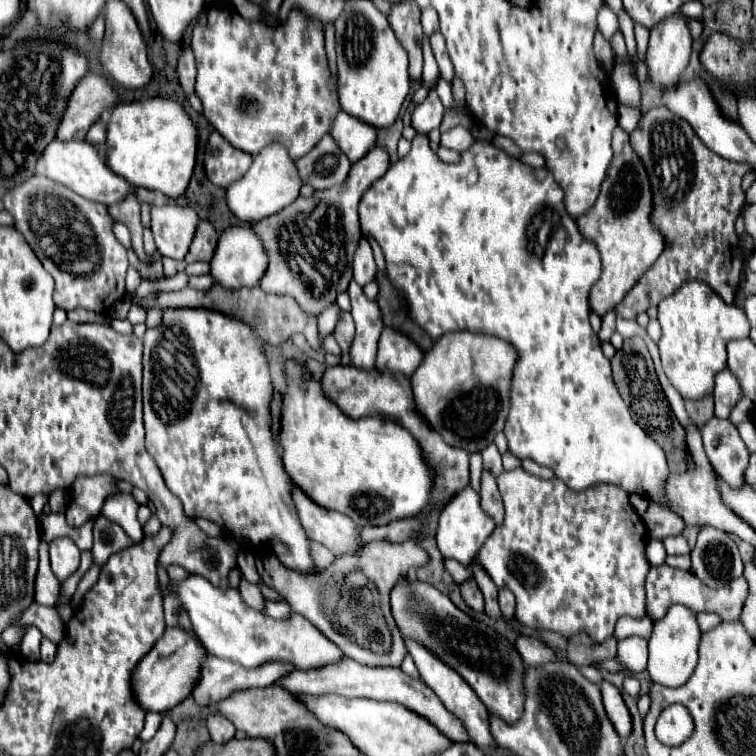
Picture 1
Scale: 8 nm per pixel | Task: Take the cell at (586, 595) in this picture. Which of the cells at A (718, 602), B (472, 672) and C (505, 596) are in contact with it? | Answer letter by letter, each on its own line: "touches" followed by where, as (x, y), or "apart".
A: touches (645, 591)
B: apart
C: touches (512, 594)

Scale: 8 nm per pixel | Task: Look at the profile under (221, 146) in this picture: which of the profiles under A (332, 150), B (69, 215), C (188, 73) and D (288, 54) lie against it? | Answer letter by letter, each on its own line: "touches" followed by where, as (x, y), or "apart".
A: apart
B: apart
C: apart
D: touches (233, 144)

